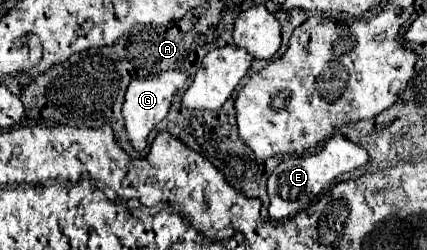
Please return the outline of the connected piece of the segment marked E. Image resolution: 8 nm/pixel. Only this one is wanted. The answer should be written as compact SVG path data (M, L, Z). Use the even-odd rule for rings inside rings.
M336 134L332 136L324 148L316 154L308 154L308 156L288 156L268 178L268 196L270 196L270 218L272 220L282 220L288 218L304 208L310 206L312 198L326 188L328 184L340 180L344 174L354 172L362 166L368 164L368 152L362 146L352 144L348 138Z

